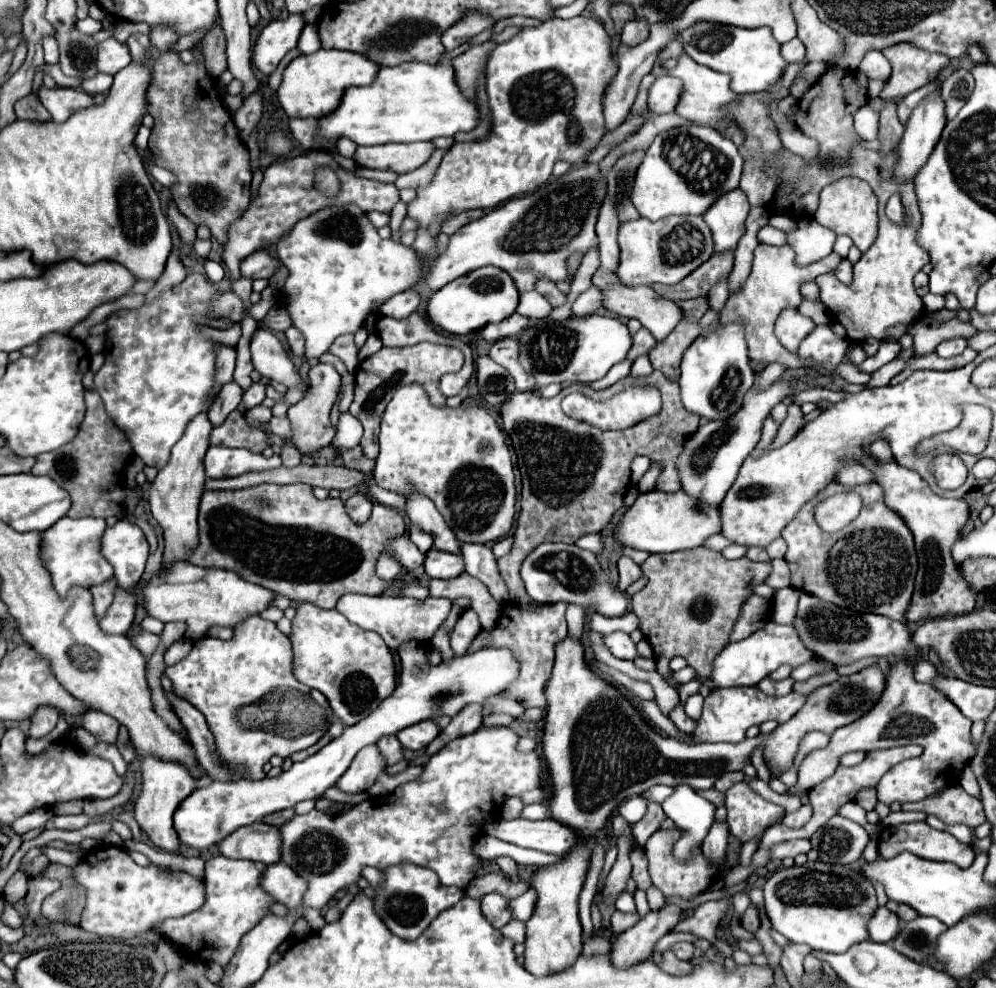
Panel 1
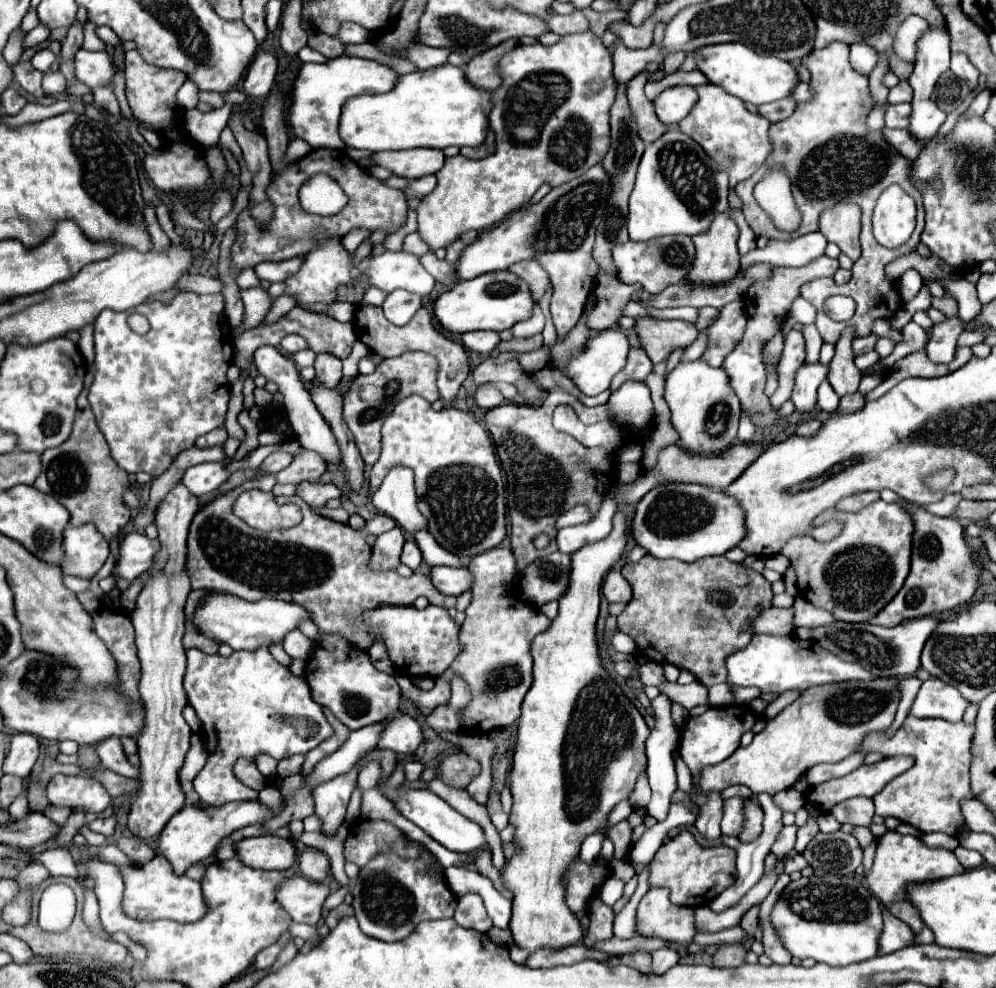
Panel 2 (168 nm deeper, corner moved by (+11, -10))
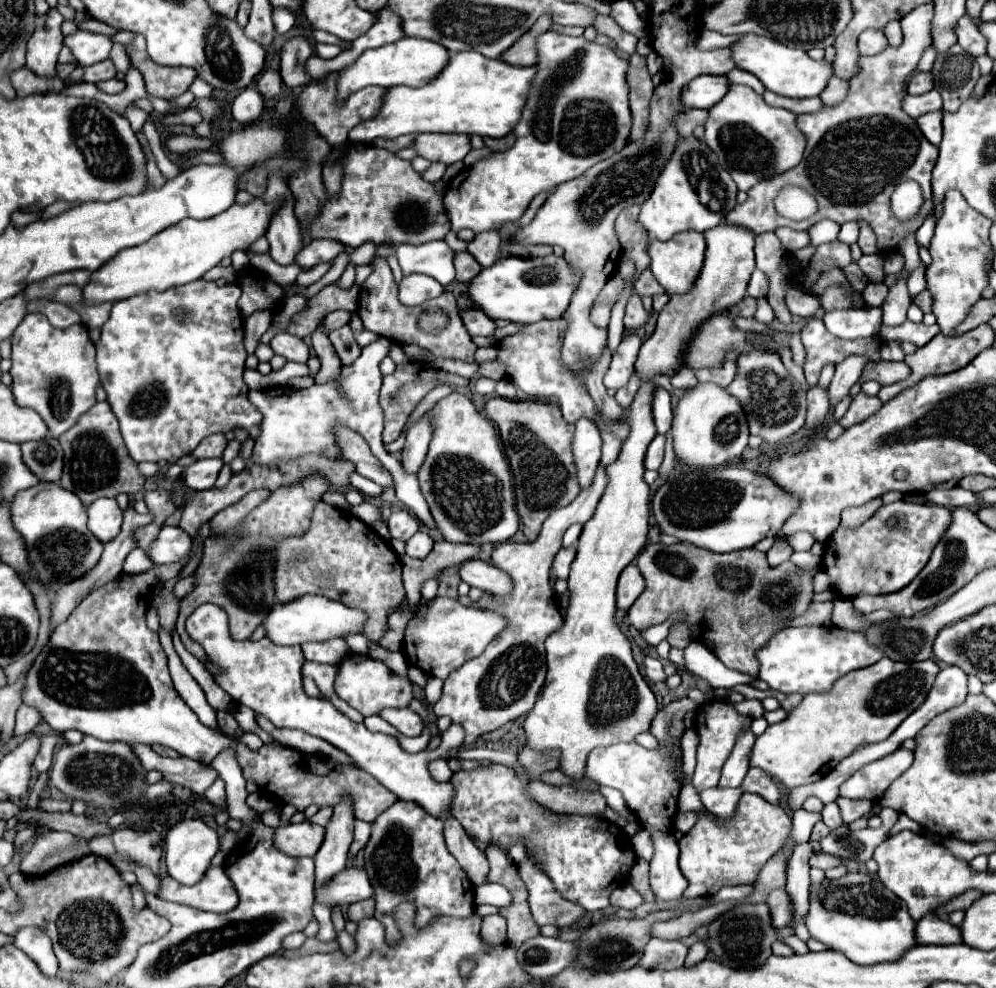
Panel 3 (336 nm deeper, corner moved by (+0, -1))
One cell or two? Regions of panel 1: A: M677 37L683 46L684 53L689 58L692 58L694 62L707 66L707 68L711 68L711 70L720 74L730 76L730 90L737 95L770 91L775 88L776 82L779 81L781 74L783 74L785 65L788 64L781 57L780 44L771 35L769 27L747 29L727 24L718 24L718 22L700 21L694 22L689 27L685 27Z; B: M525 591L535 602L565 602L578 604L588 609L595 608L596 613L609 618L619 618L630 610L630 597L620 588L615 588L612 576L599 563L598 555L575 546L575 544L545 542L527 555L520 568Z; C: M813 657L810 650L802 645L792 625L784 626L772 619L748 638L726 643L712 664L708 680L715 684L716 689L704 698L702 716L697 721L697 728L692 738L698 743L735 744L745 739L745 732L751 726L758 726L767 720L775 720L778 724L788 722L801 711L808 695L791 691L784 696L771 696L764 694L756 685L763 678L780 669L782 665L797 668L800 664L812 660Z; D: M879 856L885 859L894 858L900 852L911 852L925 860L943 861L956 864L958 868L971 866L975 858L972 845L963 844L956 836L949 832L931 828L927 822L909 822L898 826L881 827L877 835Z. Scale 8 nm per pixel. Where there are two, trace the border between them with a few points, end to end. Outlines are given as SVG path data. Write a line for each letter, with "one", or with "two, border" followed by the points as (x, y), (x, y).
A: one
B: one
C: two, border (755, 685), (735, 686), (716, 688)
D: one

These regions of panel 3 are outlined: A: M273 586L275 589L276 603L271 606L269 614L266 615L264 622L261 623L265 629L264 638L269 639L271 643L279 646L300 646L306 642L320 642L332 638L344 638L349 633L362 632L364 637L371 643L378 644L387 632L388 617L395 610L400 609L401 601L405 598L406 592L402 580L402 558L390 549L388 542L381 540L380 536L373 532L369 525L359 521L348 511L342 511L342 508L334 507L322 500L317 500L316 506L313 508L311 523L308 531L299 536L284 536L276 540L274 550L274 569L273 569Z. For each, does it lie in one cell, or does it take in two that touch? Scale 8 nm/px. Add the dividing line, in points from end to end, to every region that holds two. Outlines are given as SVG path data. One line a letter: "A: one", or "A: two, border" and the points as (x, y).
A: two, border (276, 602), (285, 602), (301, 594), (322, 594), (361, 610), (365, 616), (362, 631)

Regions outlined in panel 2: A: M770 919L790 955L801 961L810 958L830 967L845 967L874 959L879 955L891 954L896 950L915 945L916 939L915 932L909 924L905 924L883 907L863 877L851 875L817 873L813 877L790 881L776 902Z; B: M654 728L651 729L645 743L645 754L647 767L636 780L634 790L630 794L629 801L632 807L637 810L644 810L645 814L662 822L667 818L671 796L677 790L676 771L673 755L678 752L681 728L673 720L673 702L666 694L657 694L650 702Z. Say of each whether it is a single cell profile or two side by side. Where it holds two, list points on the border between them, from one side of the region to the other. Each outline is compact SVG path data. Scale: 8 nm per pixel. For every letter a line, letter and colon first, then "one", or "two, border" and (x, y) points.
A: two, border (885, 908), (882, 911), (883, 928), (878, 939), (879, 954)
B: two, border (646, 771), (650, 798), (645, 810)

